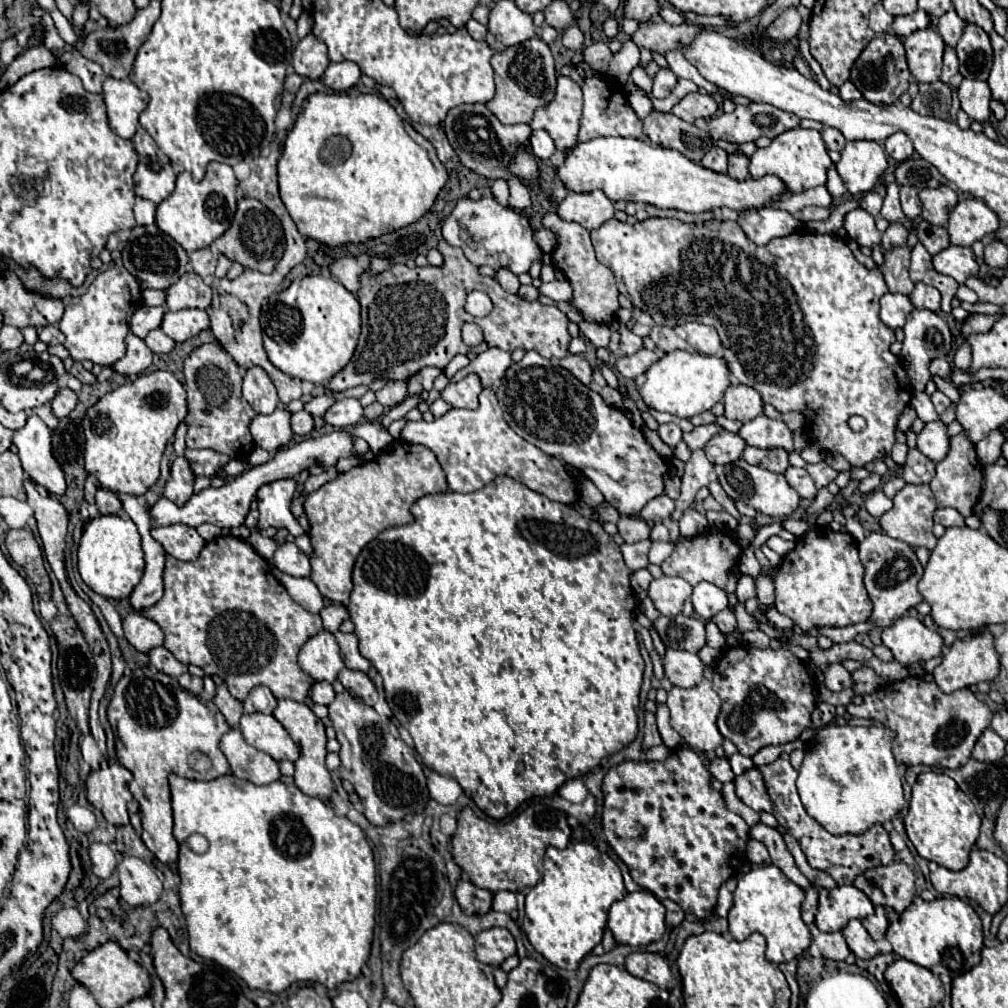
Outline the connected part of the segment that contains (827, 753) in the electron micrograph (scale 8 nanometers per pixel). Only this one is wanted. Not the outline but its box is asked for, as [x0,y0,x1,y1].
[797,725,905,833]

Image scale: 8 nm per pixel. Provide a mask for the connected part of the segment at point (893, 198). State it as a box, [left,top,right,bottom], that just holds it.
[881,182,911,229]

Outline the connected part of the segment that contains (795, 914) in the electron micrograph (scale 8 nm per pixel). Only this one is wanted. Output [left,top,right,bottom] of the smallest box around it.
[729,867,811,963]

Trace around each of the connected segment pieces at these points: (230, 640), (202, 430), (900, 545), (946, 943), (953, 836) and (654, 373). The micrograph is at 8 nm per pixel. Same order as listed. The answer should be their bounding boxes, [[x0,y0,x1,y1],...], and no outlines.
[[143,535,323,701],[183,345,255,461],[859,531,923,629],[885,897,981,977],[905,773,981,871],[639,351,731,419]]

